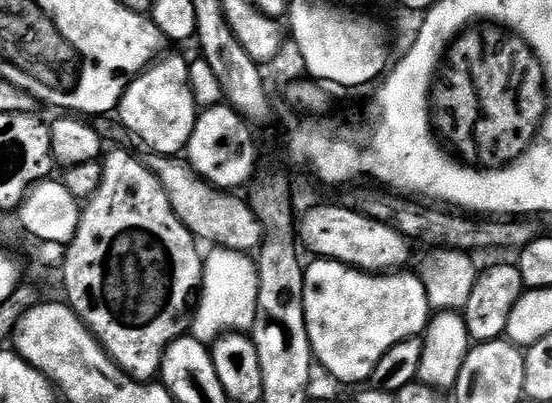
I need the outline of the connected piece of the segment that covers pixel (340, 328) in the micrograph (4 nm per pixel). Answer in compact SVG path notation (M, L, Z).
M312 259L304 271L304 314L306 331L312 344L312 356L332 377L348 385L359 386L371 378L376 364L398 343L418 337L428 327L430 306L428 287L422 280L411 277L411 272L397 271L387 275L365 273L362 269L350 269L340 261Z

